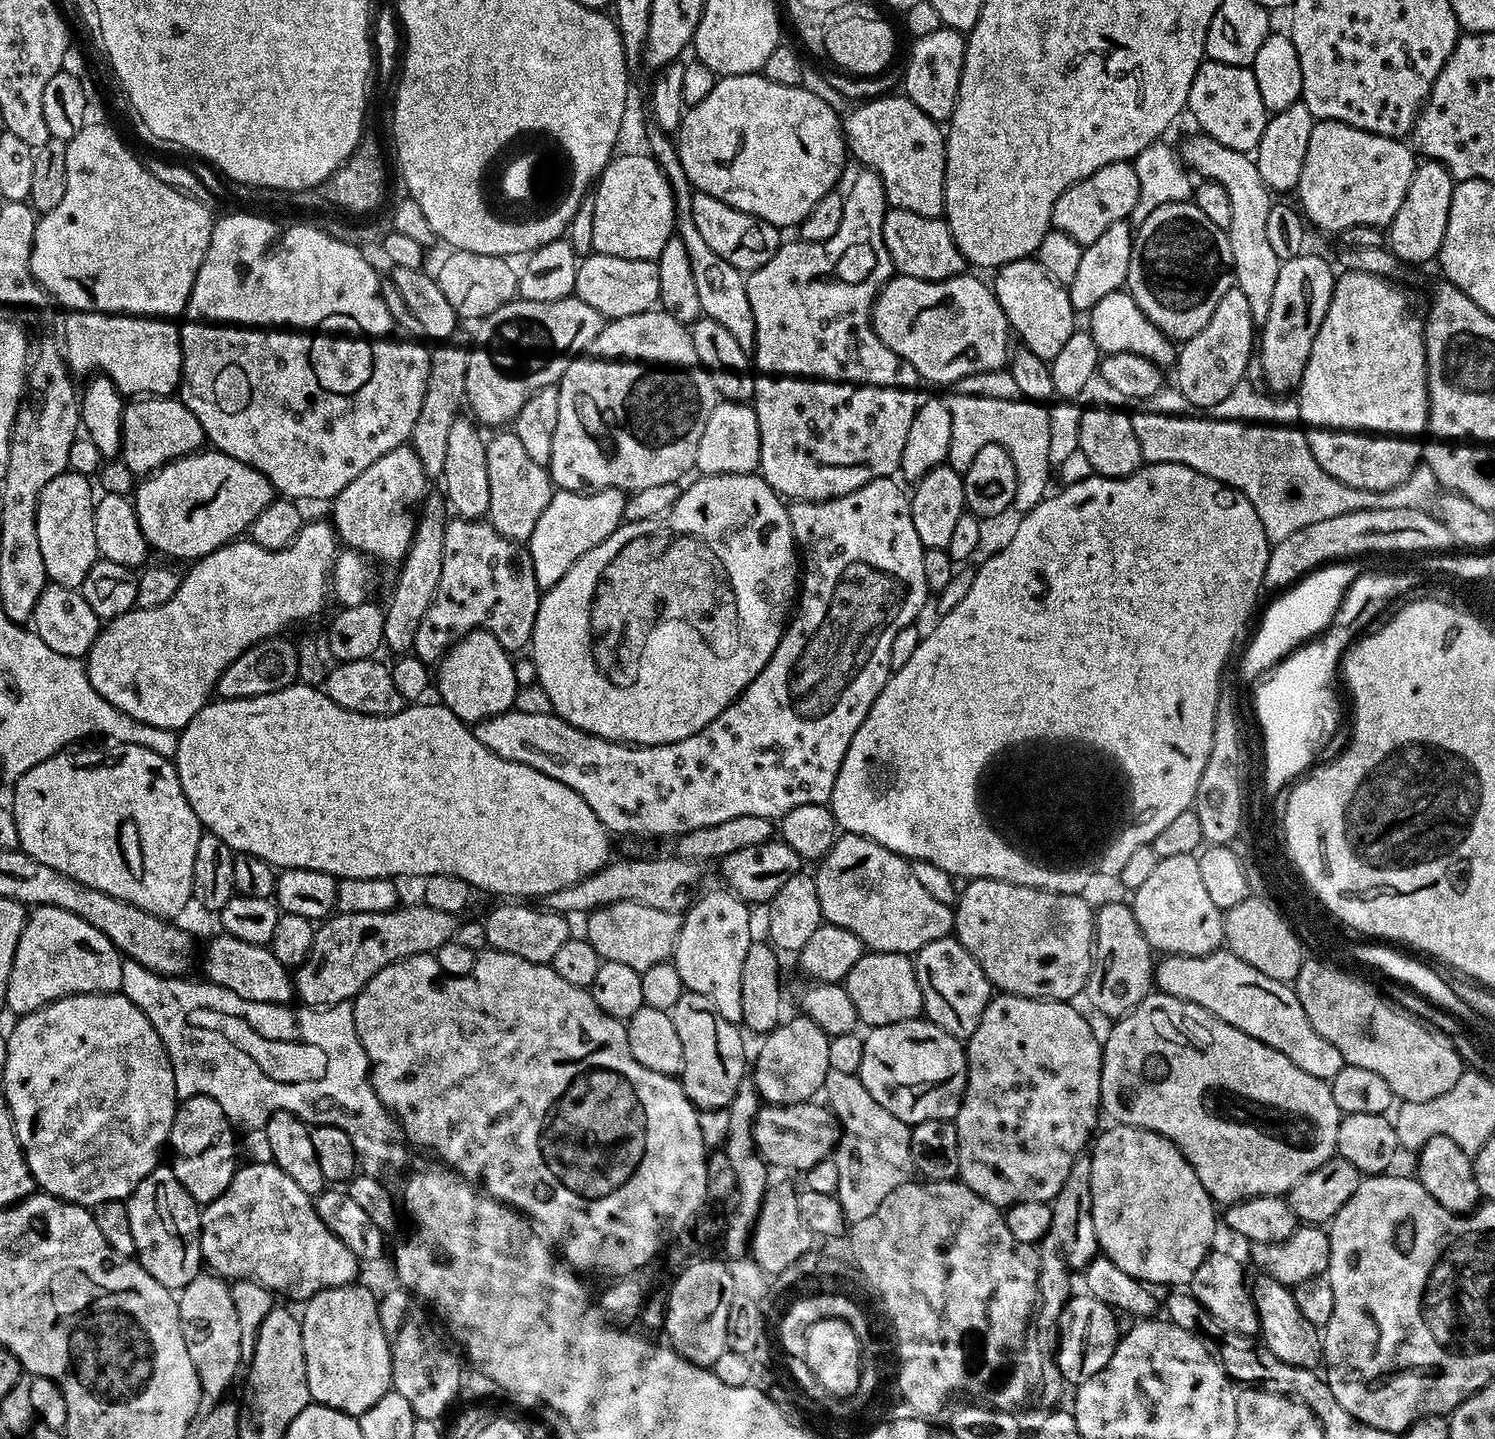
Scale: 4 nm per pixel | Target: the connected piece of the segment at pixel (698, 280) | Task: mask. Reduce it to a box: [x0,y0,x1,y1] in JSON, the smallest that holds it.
[647,126,756,350]

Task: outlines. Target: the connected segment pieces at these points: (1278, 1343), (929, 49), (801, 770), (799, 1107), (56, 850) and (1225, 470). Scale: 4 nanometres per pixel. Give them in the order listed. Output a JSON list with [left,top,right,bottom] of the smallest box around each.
[[1250,1278,1322,1369],[903,26,965,122],[474,476,930,838],[752,1103,842,1174],[10,743,202,918],[1131,378,1438,542]]

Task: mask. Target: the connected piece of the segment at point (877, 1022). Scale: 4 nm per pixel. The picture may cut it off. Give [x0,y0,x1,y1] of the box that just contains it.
[842,951,924,1028]

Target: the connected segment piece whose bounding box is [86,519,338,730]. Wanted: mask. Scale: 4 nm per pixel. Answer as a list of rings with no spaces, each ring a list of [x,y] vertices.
[[[309,519],[294,542],[282,550],[263,548],[250,538],[237,538],[222,545],[183,573],[178,590],[162,606],[135,607],[101,627],[86,657],[90,686],[106,702],[143,724],[173,730],[185,728],[190,718],[209,703],[220,676],[238,654],[258,642],[287,633],[287,628],[312,620],[323,610],[324,603],[330,600],[330,577],[337,555],[338,537],[327,519]]]

